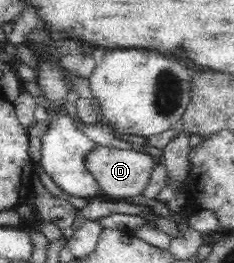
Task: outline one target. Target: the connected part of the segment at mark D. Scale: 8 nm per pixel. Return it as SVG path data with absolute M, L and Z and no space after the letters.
M96 145L85 156L85 168L93 175L101 189L100 196L106 200L118 200L128 196L141 195L149 183L153 157L135 149L119 149L112 146Z

